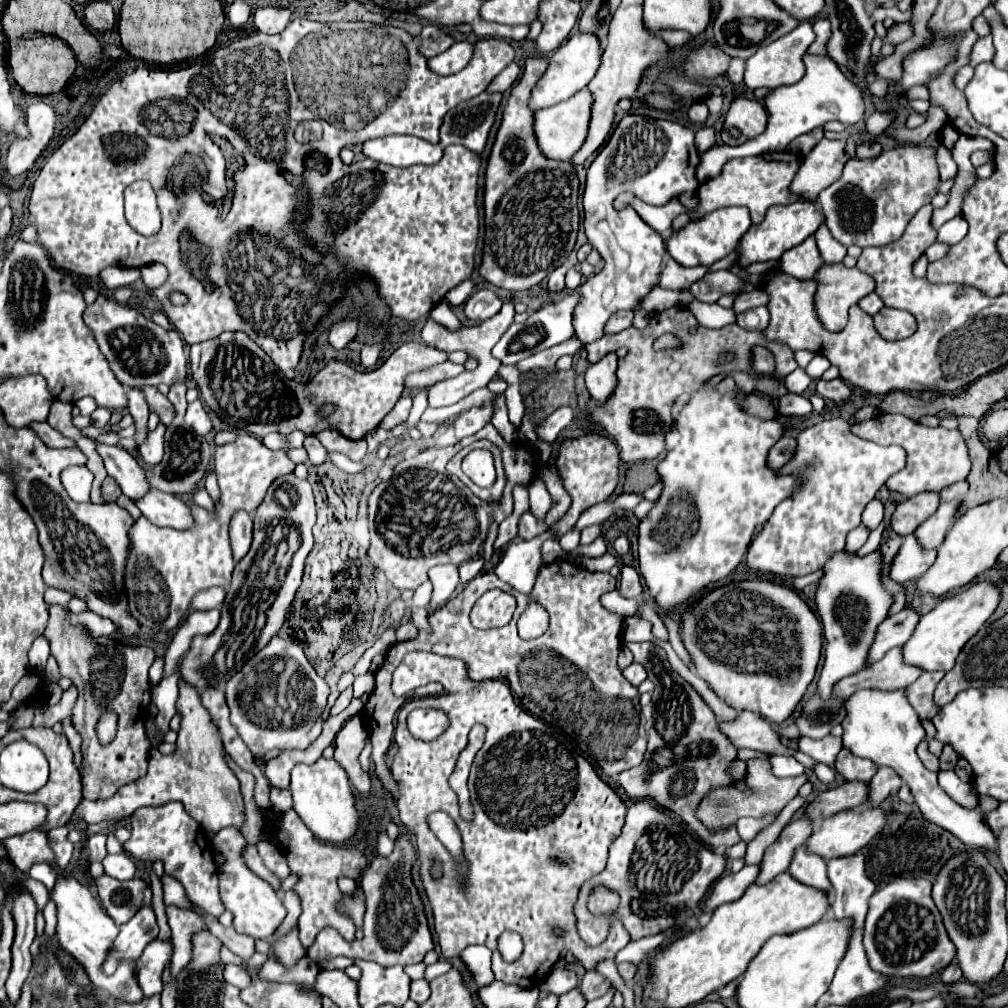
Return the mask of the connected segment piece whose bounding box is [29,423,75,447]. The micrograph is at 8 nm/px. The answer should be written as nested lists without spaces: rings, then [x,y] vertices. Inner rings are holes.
[[[31,423],[29,429],[35,431],[35,435],[47,445],[47,447],[75,447],[75,443],[71,439],[65,439],[61,435],[57,435],[57,431],[53,431],[53,427],[49,427],[47,423]]]

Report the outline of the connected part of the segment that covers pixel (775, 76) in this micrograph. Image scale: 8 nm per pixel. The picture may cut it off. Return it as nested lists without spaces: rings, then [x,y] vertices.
[[[801,21],[791,33],[779,37],[777,41],[769,43],[769,45],[759,47],[757,53],[745,61],[743,83],[745,83],[749,89],[757,89],[757,87],[775,89],[775,87],[781,87],[781,85],[797,83],[797,81],[801,79],[801,75],[803,75],[801,57],[803,57],[803,53],[807,51],[809,43],[813,43],[813,39],[815,39],[815,35],[813,35],[811,23],[809,23],[809,21]]]

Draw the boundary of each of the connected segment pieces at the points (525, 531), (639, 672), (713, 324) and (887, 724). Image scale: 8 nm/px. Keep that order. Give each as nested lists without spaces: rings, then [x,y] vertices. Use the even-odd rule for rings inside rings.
[[[527,511],[527,513],[521,517],[521,521],[519,521],[518,536],[523,540],[533,539],[541,535],[541,531],[545,531],[545,529],[547,529],[545,521],[535,519],[533,513]]]
[[[631,663],[627,669],[623,669],[623,675],[625,675],[625,679],[627,679],[631,685],[639,687],[647,678],[647,671],[645,671],[639,663]]]
[[[693,299],[687,305],[687,309],[693,313],[693,317],[697,319],[699,325],[709,327],[709,329],[721,329],[725,325],[735,323],[735,313],[717,303],[701,303],[701,301]]]
[[[865,689],[865,691],[857,691],[857,695],[851,695],[845,703],[847,709],[847,719],[841,723],[845,733],[843,733],[843,747],[847,747],[849,751],[853,751],[853,755],[857,757],[865,757],[871,759],[877,765],[889,765],[891,769],[895,769],[899,773],[899,777],[911,787],[911,795],[917,803],[917,807],[921,809],[923,817],[929,823],[935,823],[937,827],[949,831],[951,835],[955,835],[965,847],[969,849],[989,849],[989,851],[997,851],[997,837],[991,831],[991,827],[985,823],[983,813],[979,809],[969,809],[963,807],[959,803],[955,803],[937,783],[937,773],[931,773],[929,769],[923,767],[923,763],[917,757],[917,745],[923,741],[925,737],[925,729],[919,723],[917,713],[913,711],[913,707],[909,705],[909,701],[905,699],[903,691],[891,691],[891,693],[883,693],[883,691],[873,691],[873,689]]]

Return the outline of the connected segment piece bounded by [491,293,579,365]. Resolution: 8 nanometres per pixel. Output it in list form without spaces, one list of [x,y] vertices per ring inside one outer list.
[[[571,293],[565,299],[555,301],[555,303],[547,305],[547,307],[535,311],[525,323],[521,323],[521,325],[513,323],[505,331],[505,335],[499,339],[499,343],[491,349],[491,355],[495,359],[499,359],[503,365],[515,365],[517,361],[529,357],[531,353],[549,349],[553,345],[559,345],[559,343],[571,339],[573,337],[573,323],[571,323],[573,321],[573,307],[577,305],[577,299],[579,299],[579,295],[577,293]]]

